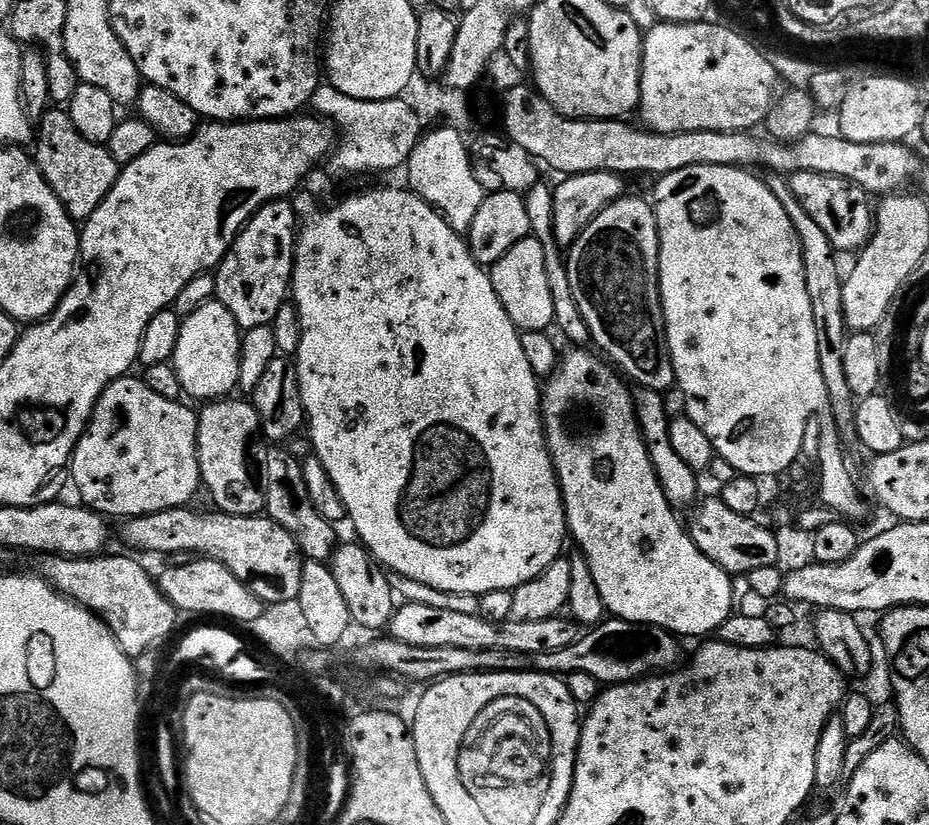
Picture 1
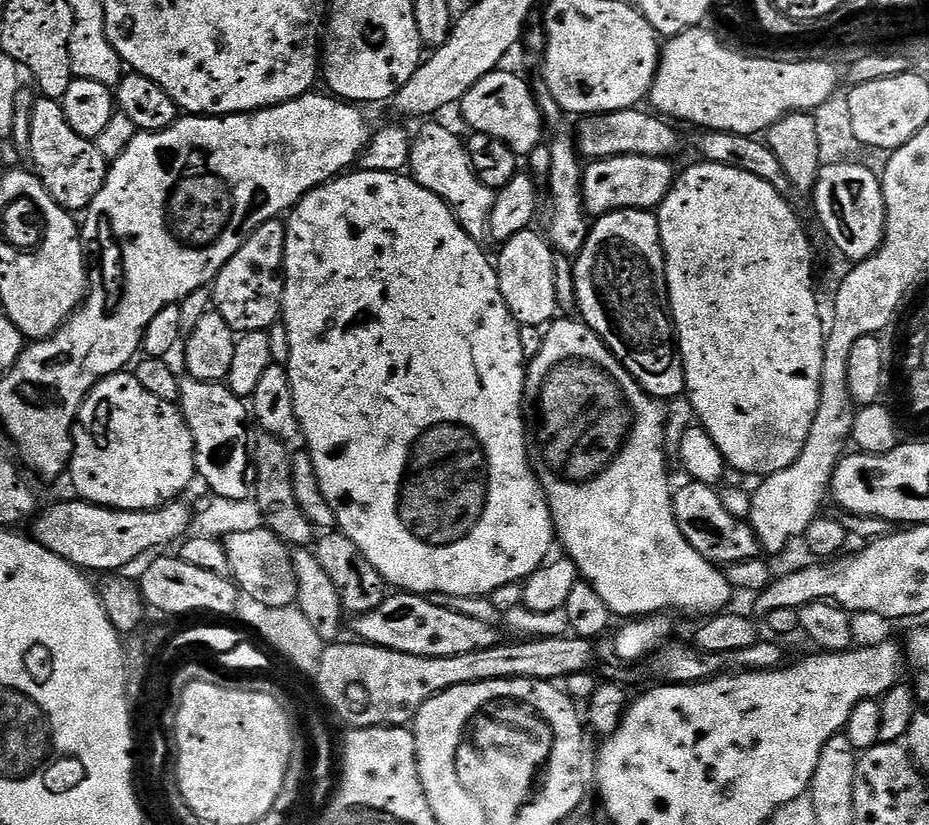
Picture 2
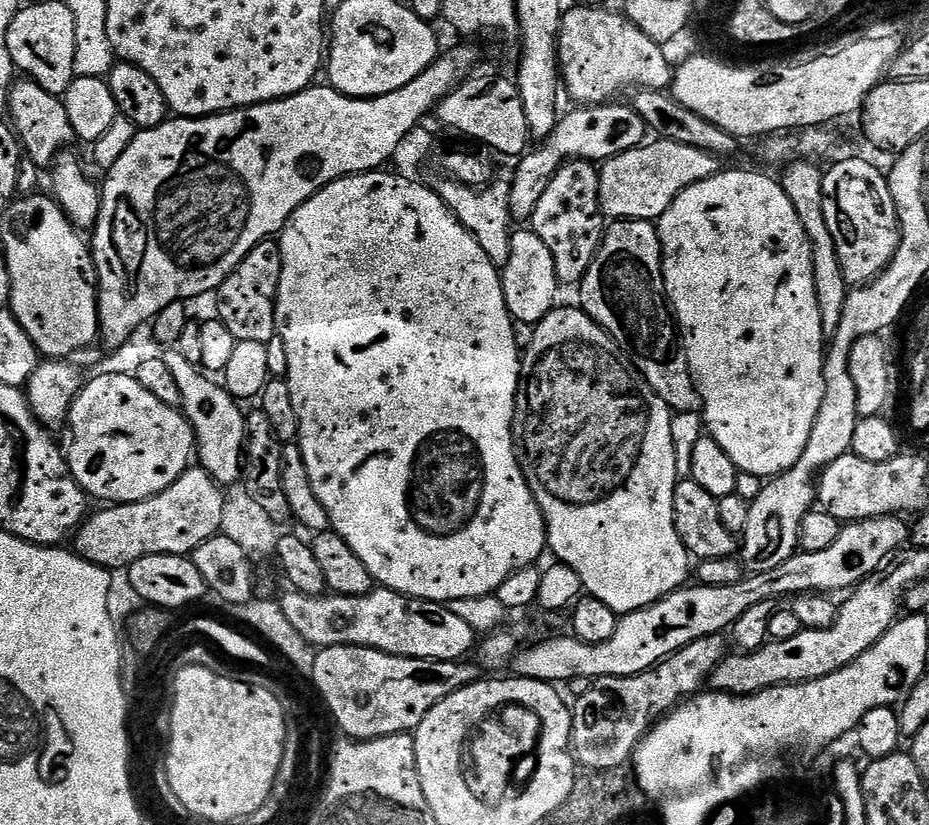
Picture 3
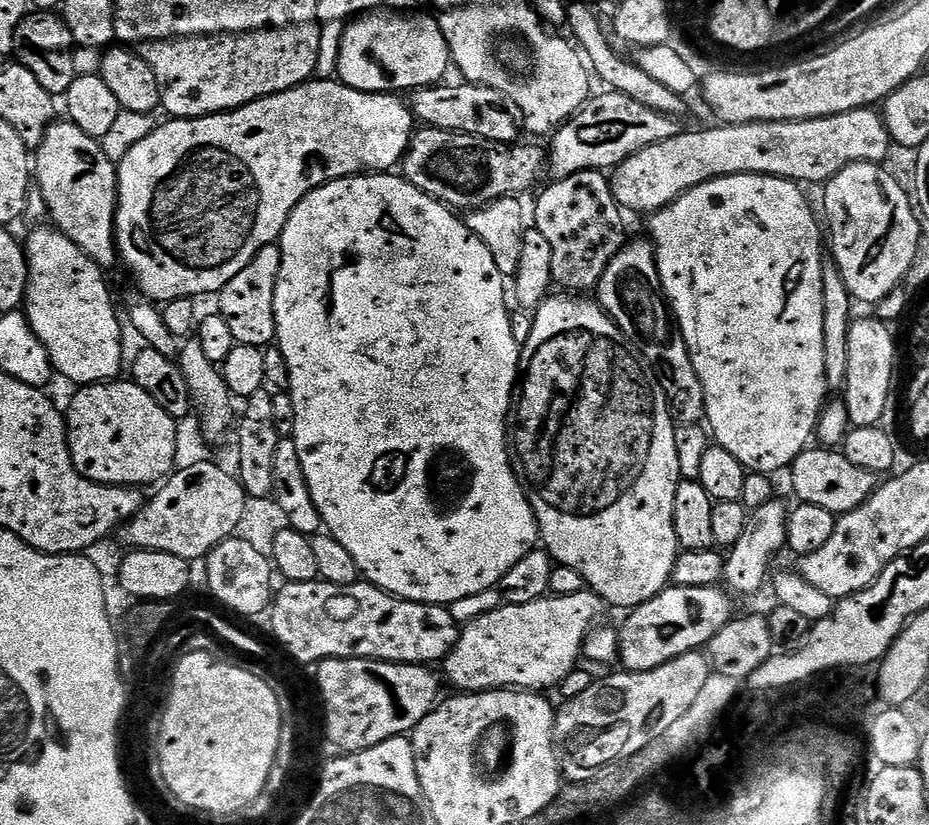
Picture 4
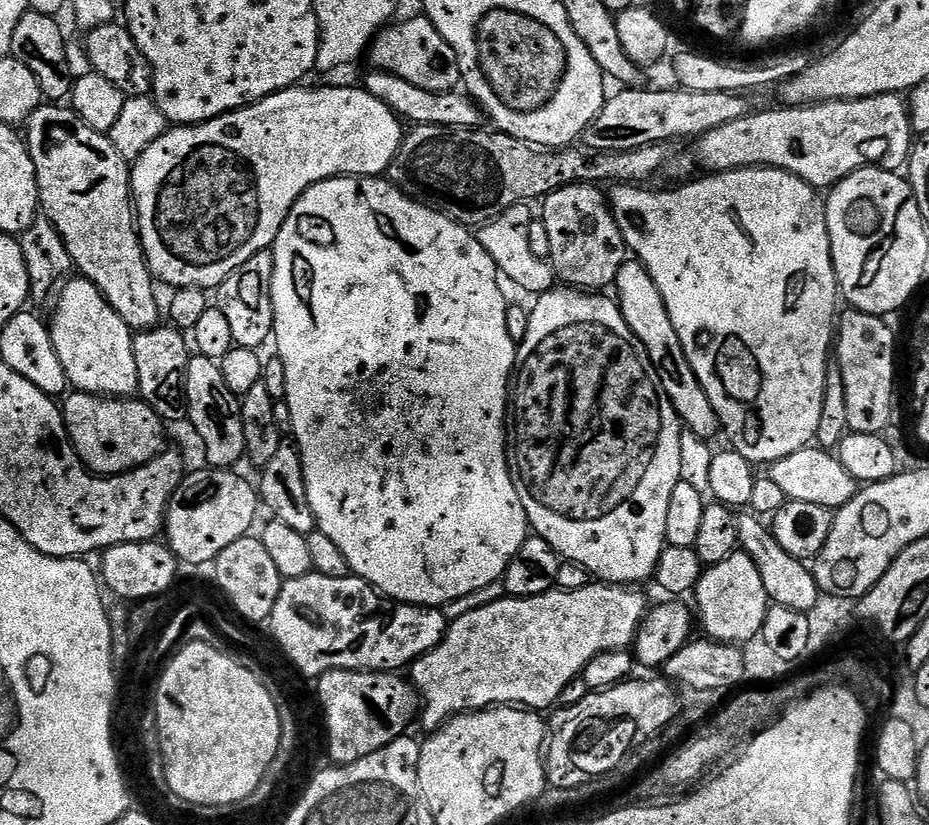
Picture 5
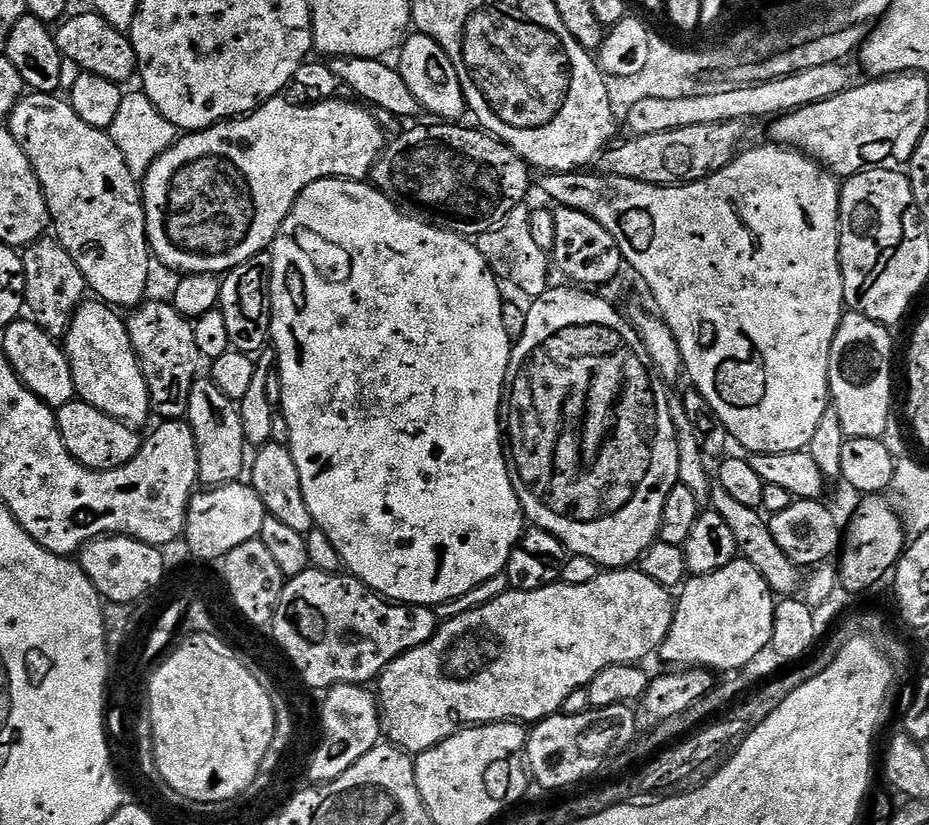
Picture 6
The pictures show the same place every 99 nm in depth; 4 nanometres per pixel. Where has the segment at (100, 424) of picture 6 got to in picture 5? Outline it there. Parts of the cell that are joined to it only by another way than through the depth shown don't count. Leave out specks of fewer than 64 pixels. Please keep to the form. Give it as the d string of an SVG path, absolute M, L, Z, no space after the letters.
M73 391L63 401L62 411L64 425L68 436L72 439L72 447L80 455L80 460L85 468L93 474L118 476L122 472L131 472L132 469L141 468L143 464L150 462L155 456L159 456L161 452L165 451L165 421L160 419L160 415L149 404L145 404L139 398L105 398L93 396L91 392Z

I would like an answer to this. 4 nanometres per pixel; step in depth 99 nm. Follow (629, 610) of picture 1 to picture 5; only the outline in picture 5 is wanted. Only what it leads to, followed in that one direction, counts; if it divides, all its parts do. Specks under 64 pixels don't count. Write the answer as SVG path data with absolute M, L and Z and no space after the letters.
M556 286L551 291L544 292L535 297L536 305L531 305L528 313L528 329L526 330L526 338L518 345L516 353L516 367L514 369L514 383L510 388L510 424L516 427L516 452L511 453L510 464L514 469L512 474L512 481L518 490L518 498L522 498L522 506L528 515L528 523L531 531L537 536L546 538L546 542L550 542L550 546L554 546L554 550L567 563L577 564L588 571L589 577L595 578L597 581L605 584L615 584L617 586L640 586L643 580L651 581L656 574L656 567L658 566L658 558L663 554L667 545L666 538L666 513L670 510L670 494L674 494L674 486L678 486L680 481L681 469L681 443L679 442L682 425L680 417L677 416L674 406L670 402L670 398L666 394L666 390L662 390L662 382L658 370L654 366L654 362L644 352L644 348L638 342L638 338L630 330L630 326L626 326L626 318L622 318L620 313L620 305L616 303L615 299L604 297L604 294L593 294L588 290L573 290L567 286Z

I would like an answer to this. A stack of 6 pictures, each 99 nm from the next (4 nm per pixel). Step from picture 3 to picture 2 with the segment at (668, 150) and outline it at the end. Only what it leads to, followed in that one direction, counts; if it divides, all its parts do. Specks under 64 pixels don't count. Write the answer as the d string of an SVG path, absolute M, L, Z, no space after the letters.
M615 156L609 160L593 160L583 169L581 198L584 210L592 218L599 218L623 208L659 209L660 203L671 190L678 172L672 169L668 158L645 156Z

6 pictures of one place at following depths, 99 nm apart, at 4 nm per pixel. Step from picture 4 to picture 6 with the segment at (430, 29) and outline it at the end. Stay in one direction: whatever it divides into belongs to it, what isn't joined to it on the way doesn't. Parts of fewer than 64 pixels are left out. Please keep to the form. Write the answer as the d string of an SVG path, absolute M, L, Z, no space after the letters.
M413 31L400 45L399 56L398 67L402 78L406 86L410 86L410 94L414 94L421 109L432 115L429 117L440 122L460 122L465 119L463 116L466 116L466 105L462 82L458 82L458 70L454 70L454 62L450 62L446 50L442 50L442 46L434 42L434 38Z

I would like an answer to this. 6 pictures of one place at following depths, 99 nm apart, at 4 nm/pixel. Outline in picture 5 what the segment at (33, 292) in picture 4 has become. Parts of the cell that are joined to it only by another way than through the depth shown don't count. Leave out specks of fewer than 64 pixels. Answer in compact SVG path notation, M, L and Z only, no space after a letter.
M69 279L59 289L54 300L56 313L50 319L54 350L58 350L58 358L62 362L62 370L66 370L69 385L75 391L91 392L93 396L135 397L140 387L138 365L134 363L132 329L126 326L126 322L122 322L122 318L118 318L114 306L106 302L94 282L75 279Z

